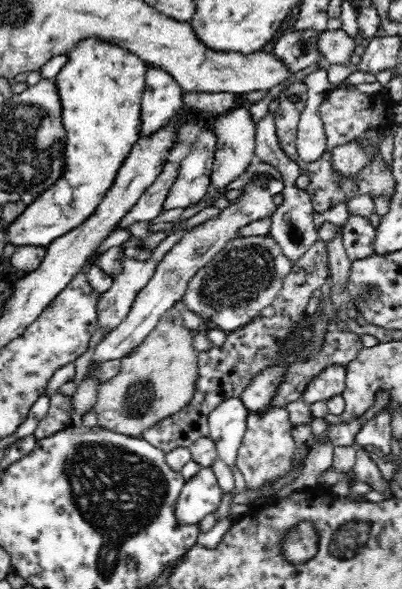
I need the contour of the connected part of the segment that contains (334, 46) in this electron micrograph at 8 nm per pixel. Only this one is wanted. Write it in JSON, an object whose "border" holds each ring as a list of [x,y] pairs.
{"border":[[[326,30],[318,37],[318,50],[322,56],[334,64],[348,65],[350,55],[360,47],[358,39],[354,39],[344,32],[338,30]]]}

